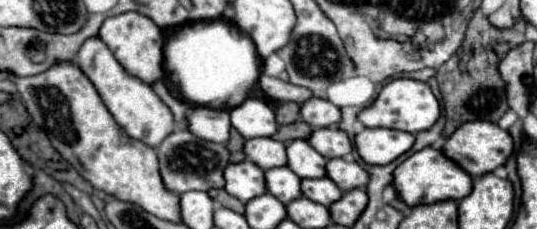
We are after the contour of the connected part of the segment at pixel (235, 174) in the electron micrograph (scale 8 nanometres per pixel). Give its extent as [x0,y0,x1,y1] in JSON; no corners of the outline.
[224,160,266,202]

